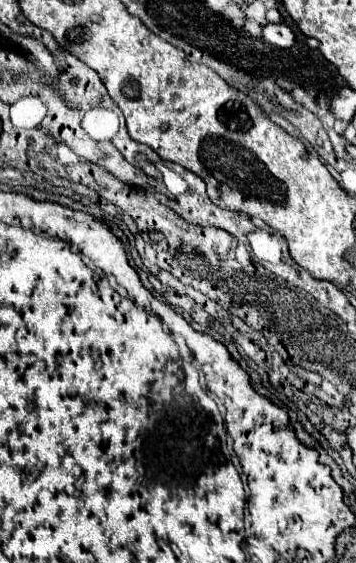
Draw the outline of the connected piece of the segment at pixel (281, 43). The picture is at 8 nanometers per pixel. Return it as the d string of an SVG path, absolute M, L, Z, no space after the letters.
M267 22L265 26L263 26L263 38L269 42L269 44L273 44L273 46L277 46L277 48L291 48L293 44L295 44L295 34L293 34L293 30L289 28L289 26L285 26L285 24L271 24L271 22Z

